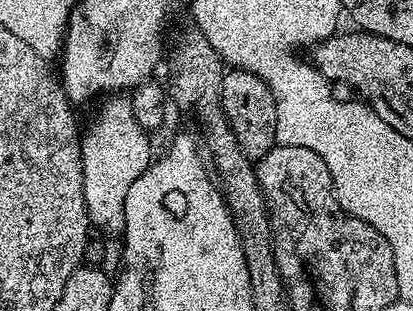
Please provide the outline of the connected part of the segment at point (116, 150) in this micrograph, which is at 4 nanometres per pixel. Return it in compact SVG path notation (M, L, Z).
M114 95L101 102L102 110L90 126L81 134L82 170L84 171L84 207L91 226L110 237L121 238L125 234L124 199L132 183L144 175L149 167L150 141L147 130L136 123L129 96Z

